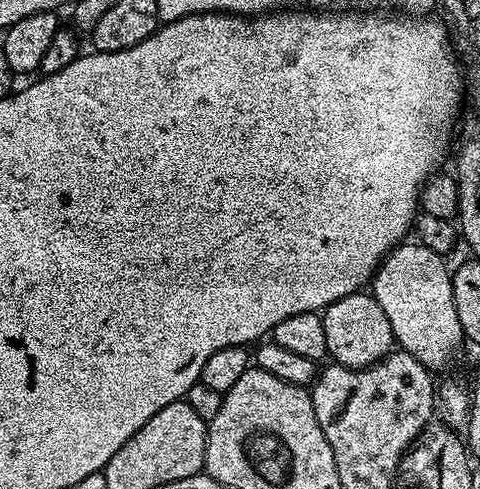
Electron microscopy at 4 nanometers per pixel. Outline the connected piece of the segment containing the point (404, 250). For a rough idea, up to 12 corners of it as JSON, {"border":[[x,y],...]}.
{"border":[[406,240],[374,299],[397,345],[431,372],[464,342],[451,267]]}

